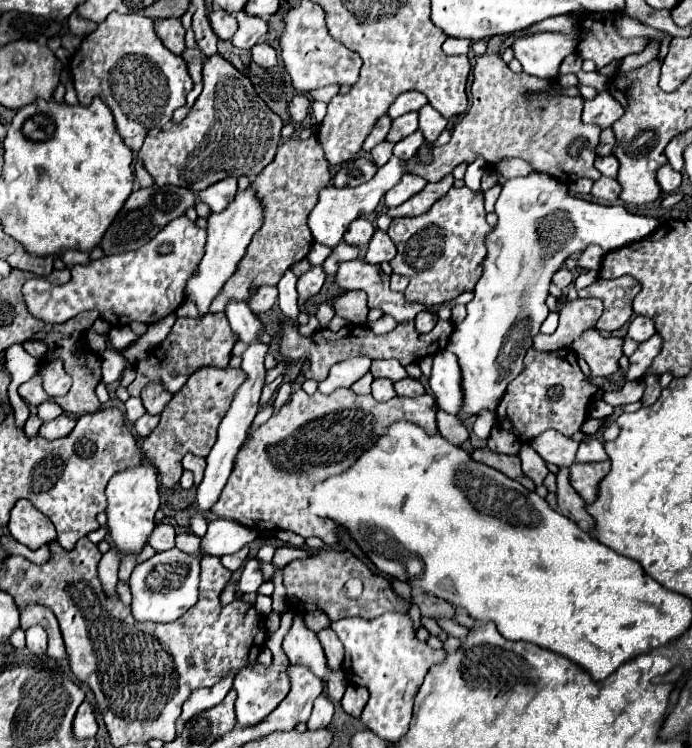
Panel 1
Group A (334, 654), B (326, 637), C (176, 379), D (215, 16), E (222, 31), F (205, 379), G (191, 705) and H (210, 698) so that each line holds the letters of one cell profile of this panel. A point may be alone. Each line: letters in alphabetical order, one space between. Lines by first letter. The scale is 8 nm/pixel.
A B
C
D E
F
G H

